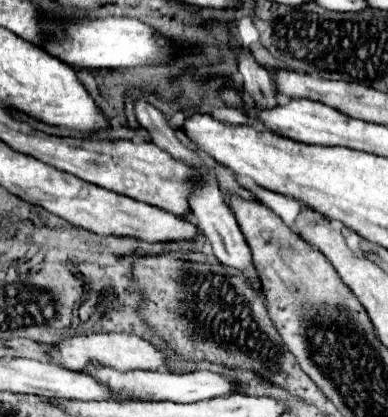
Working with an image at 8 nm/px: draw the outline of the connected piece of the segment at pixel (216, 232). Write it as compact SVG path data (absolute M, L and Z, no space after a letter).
M204 174L204 176L208 176L208 178L202 178L202 180L206 180L206 182L204 182L202 186L198 184L198 188L194 190L194 196L190 198L190 206L192 206L192 214L196 216L196 224L198 224L198 228L202 230L202 234L208 238L208 242L212 244L214 256L216 256L224 266L238 268L238 270L244 274L244 278L248 280L248 284L256 290L256 294L258 294L260 298L264 298L264 294L262 294L262 284L260 284L258 274L256 274L254 264L252 264L250 248L248 248L248 244L246 244L244 234L242 234L240 228L238 228L238 222L236 222L234 214L230 212L230 208L228 208L228 206L224 204L224 200L222 200L222 192L220 192L220 188L218 188L218 184L216 184L216 176L214 176L214 174Z

